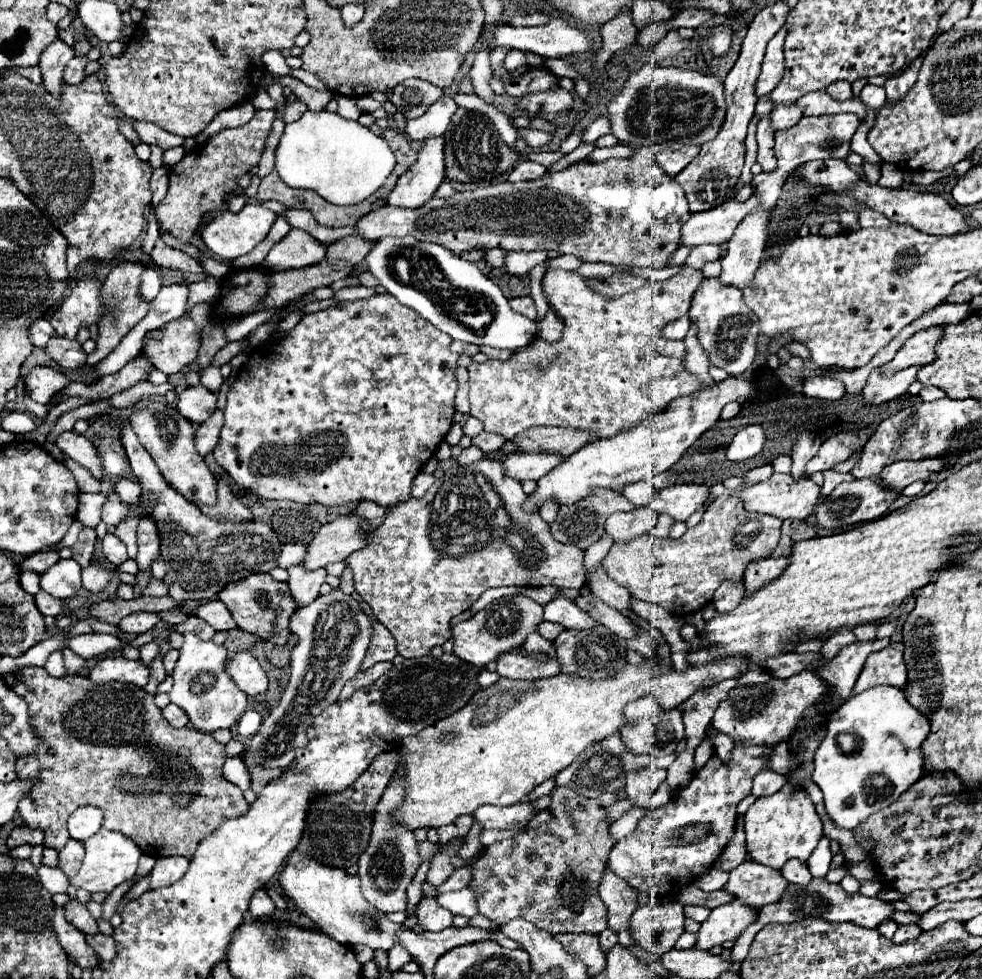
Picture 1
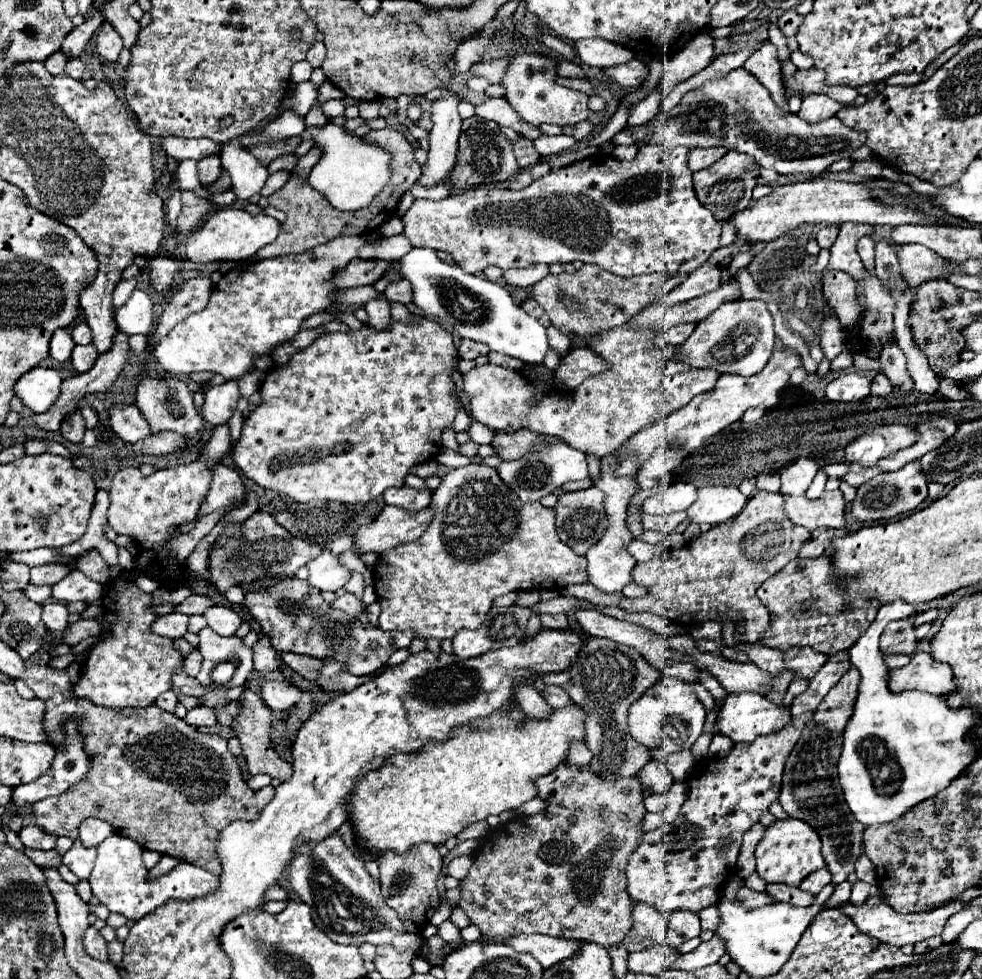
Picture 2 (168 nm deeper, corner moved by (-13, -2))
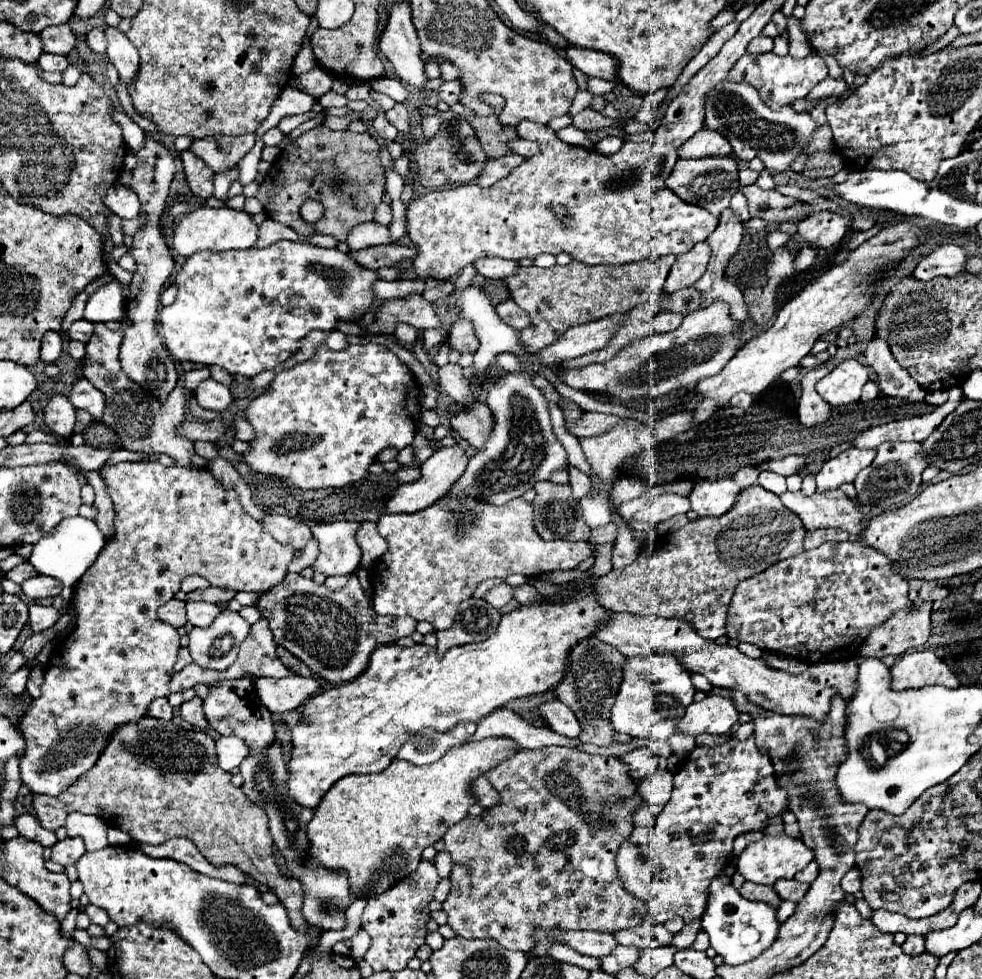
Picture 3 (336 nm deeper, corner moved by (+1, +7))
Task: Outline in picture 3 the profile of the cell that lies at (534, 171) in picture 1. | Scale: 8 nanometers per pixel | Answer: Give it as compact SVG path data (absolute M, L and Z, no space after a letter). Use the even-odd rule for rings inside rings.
M507 154L507 156L501 156L501 158L489 158L489 162L485 162L481 174L477 176L477 184L481 188L489 188L493 186L495 182L499 182L501 178L507 178L509 172L519 166L523 162L523 158L519 158L517 154Z

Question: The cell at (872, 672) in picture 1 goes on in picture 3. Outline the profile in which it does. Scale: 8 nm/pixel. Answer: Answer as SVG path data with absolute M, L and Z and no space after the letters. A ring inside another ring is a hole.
M931 650L903 654L901 660L891 668L891 678L893 690L909 690L933 684L941 684L947 688L959 686L957 676L949 670L945 660Z

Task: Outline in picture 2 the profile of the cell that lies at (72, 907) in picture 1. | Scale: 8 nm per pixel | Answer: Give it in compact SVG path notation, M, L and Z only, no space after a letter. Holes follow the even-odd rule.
M89 925L89 929L85 931L85 939L83 939L83 945L87 949L87 953L91 957L97 957L101 961L107 961L107 941L99 935L99 929Z

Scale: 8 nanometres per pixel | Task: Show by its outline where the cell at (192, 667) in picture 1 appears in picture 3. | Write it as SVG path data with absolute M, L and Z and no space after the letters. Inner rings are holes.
M221 610L215 622L207 628L193 628L189 632L189 652L193 662L211 668L227 670L239 652L241 642L247 638L251 624L239 612Z

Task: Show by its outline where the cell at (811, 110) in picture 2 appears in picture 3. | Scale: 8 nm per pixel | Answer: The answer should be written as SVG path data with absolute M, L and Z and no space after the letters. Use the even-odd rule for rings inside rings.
M827 76L823 82L819 82L811 94L807 96L807 100L823 100L823 98L829 98L829 96L843 96L845 92L849 90L849 84L843 80L843 78L831 78Z

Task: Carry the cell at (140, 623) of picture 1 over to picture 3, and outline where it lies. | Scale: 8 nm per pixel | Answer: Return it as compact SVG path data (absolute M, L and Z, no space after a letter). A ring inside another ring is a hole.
M169 600L167 604L163 604L159 608L159 620L171 624L173 628L185 626L185 622L187 622L187 618L185 618L185 602Z

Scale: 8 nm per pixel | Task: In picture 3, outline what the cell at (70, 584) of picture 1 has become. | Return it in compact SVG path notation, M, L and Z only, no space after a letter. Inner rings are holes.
M35 576L35 578L29 578L25 580L23 584L23 594L37 600L37 598L53 598L57 594L61 594L63 586L57 578L51 578L51 576Z

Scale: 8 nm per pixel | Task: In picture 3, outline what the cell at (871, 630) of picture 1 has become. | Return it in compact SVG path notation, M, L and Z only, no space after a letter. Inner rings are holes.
M925 606L913 612L899 610L883 626L871 630L869 638L859 648L859 656L883 658L887 654L901 656L911 648L921 648L931 634L929 610Z

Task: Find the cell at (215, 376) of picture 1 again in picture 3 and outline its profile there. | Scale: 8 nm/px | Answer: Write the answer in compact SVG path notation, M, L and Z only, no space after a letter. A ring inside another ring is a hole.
M279 240L267 248L227 250L227 252L201 252L185 260L175 274L177 300L161 308L159 326L169 354L183 362L221 366L229 374L247 378L263 370L273 370L289 360L299 348L301 338L313 330L333 332L337 322L355 322L367 314L375 302L373 284L379 280L375 270L363 268L349 254L337 248L319 248L291 240Z

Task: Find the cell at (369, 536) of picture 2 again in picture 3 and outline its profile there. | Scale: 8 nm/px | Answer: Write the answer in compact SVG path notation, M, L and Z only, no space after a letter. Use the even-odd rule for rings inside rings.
M459 442L453 444L453 446L447 446L447 448L437 448L433 452L433 456L427 462L421 464L423 476L417 482L413 482L413 484L401 484L399 490L389 500L385 500L383 514L405 514L405 512L411 514L411 512L419 512L419 510L427 508L437 498L441 498L445 494L445 490L449 490L453 486L453 482L463 474L467 462L469 462L469 458L465 454L465 448Z

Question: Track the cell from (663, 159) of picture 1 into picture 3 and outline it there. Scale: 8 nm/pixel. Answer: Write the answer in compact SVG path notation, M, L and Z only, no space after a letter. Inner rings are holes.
M699 130L695 136L691 136L681 148L681 158L707 158L707 156L733 156L733 148L729 146L729 140L723 134L717 134L717 130Z

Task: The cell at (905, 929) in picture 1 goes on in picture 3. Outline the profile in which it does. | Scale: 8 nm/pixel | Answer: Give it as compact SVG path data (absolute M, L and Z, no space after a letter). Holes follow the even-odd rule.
M907 936L905 944L901 946L909 956L917 956L925 952L925 938L923 936Z

